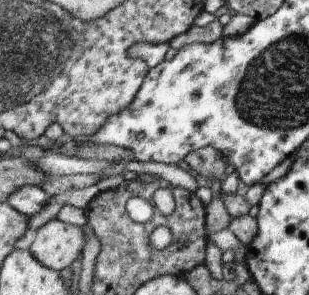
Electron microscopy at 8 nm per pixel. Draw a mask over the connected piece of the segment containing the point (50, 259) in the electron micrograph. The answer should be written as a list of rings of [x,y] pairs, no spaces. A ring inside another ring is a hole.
[[[51,219],[35,232],[28,248],[41,264],[59,271],[76,260],[85,244],[85,234],[80,226]]]

